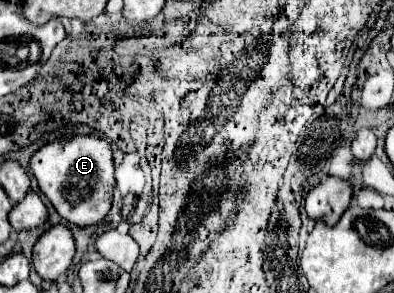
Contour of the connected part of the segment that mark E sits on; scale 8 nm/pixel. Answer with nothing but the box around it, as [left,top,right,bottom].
[30,137,114,227]

